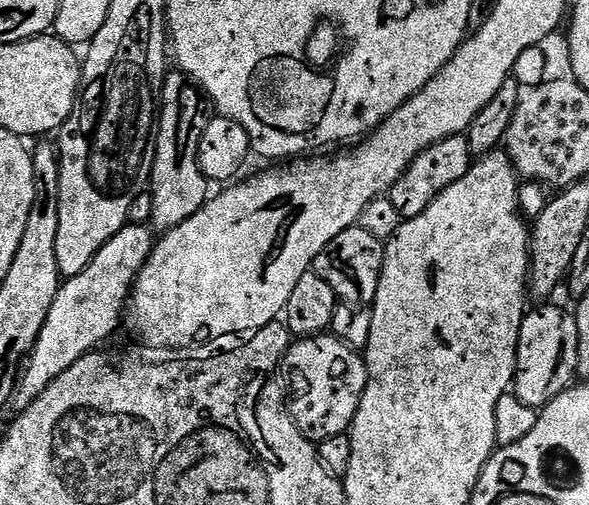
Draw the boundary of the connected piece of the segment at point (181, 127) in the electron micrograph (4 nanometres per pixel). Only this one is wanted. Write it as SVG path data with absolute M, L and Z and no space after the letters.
M174 71L174 73L169 73L165 77L165 82L160 82L159 85L159 104L155 109L155 136L151 141L151 161L153 157L153 166L149 169L149 205L153 208L153 225L152 228L157 231L164 231L166 229L173 229L174 226L186 220L186 218L190 217L195 213L195 211L202 208L205 205L207 198L211 193L211 185L210 182L205 180L205 176L201 174L201 169L197 165L197 159L194 153L194 150L191 148L191 142L195 137L195 129L193 133L193 124L197 121L197 116L201 113L201 101L203 102L203 94L197 84L196 81L193 80L192 77L189 76L188 73L182 73L180 71Z

